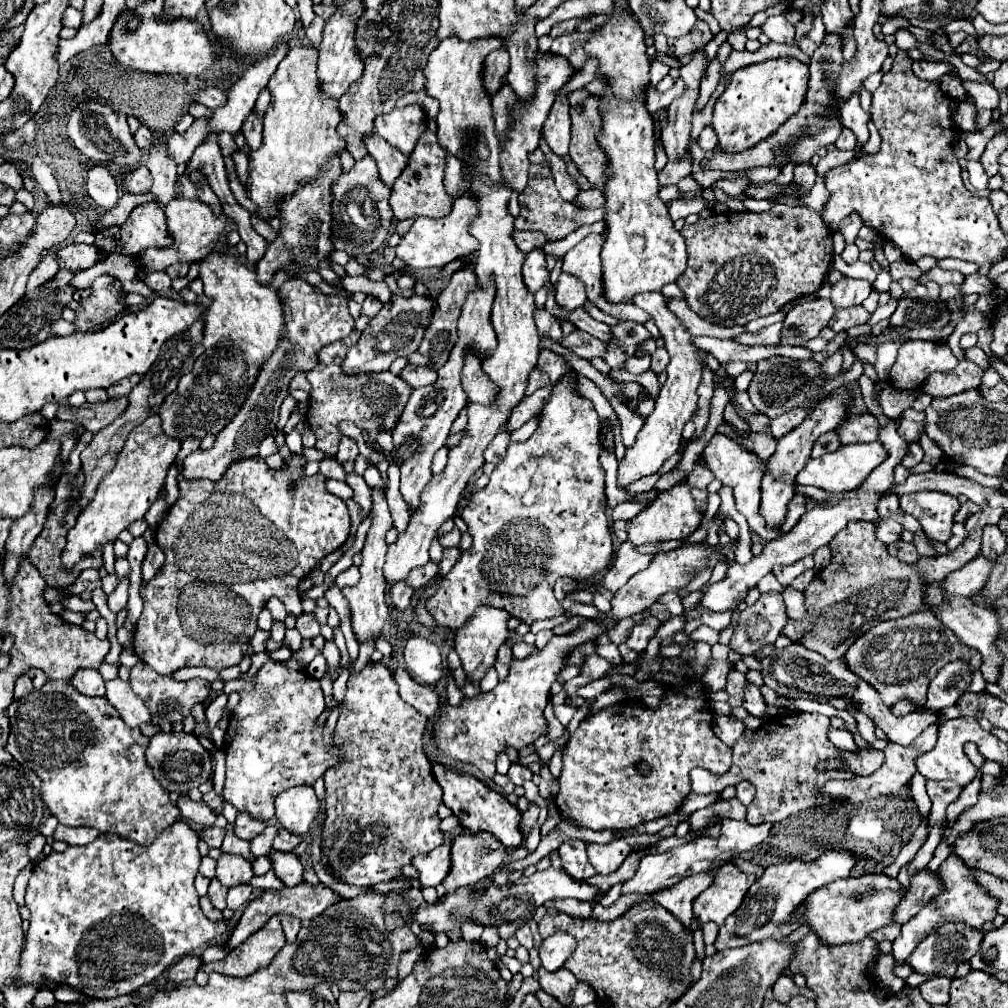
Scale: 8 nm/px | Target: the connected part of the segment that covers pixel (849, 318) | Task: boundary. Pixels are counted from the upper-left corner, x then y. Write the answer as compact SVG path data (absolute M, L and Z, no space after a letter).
M856 305L856 307L848 307L848 309L836 309L828 327L834 329L836 333L840 333L840 331L846 331L854 325L862 325L868 319L870 319L870 313L862 305Z

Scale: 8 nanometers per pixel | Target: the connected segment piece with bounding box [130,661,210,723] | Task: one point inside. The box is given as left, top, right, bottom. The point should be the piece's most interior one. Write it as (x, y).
(171, 700)

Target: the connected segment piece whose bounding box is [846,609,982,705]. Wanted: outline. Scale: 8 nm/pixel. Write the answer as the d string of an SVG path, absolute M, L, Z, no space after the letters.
M926 609L908 617L878 623L862 637L858 637L846 651L848 667L874 689L878 689L886 705L894 705L900 699L910 699L914 703L924 705L928 685L936 677L936 673L946 663L960 657L968 659L972 671L982 665L982 655L962 645L956 639L954 631L948 631L948 627L944 627L944 623L940 623L940 619L936 619L936 615Z

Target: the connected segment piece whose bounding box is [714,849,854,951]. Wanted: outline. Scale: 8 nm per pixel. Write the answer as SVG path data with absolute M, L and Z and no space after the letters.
M840 849L840 851L828 851L820 859L810 861L810 863L796 859L790 863L766 867L764 875L748 889L742 905L720 927L714 947L720 951L726 947L742 947L746 943L762 941L768 937L782 937L782 935L792 933L794 929L798 929L802 925L796 919L796 911L804 905L808 895L812 891L824 887L826 883L848 877L852 865L854 865L852 851Z

